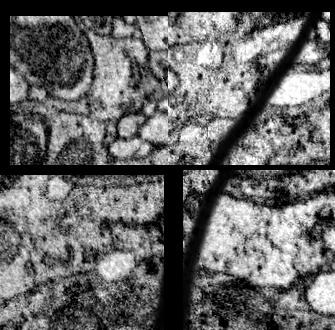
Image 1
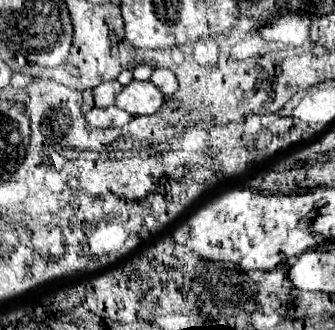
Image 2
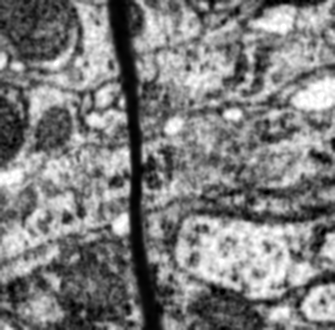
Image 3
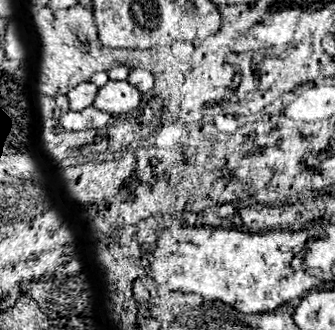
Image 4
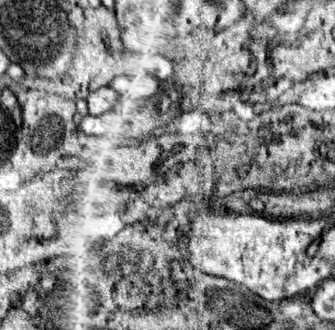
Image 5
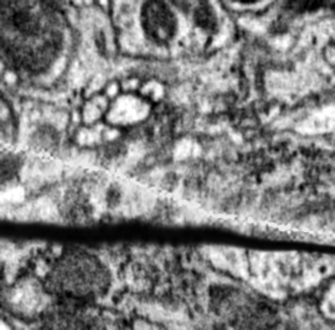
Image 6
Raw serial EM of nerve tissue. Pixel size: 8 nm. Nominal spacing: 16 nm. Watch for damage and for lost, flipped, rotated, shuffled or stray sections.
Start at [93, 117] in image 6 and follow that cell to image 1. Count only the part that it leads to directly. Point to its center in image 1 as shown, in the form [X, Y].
[129, 127]

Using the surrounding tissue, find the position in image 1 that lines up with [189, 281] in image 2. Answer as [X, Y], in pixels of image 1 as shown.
[198, 319]

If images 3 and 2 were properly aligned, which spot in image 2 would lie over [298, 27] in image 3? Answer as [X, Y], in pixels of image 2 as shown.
[314, 38]

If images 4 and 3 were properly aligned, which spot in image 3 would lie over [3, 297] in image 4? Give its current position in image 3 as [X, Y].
[22, 287]

